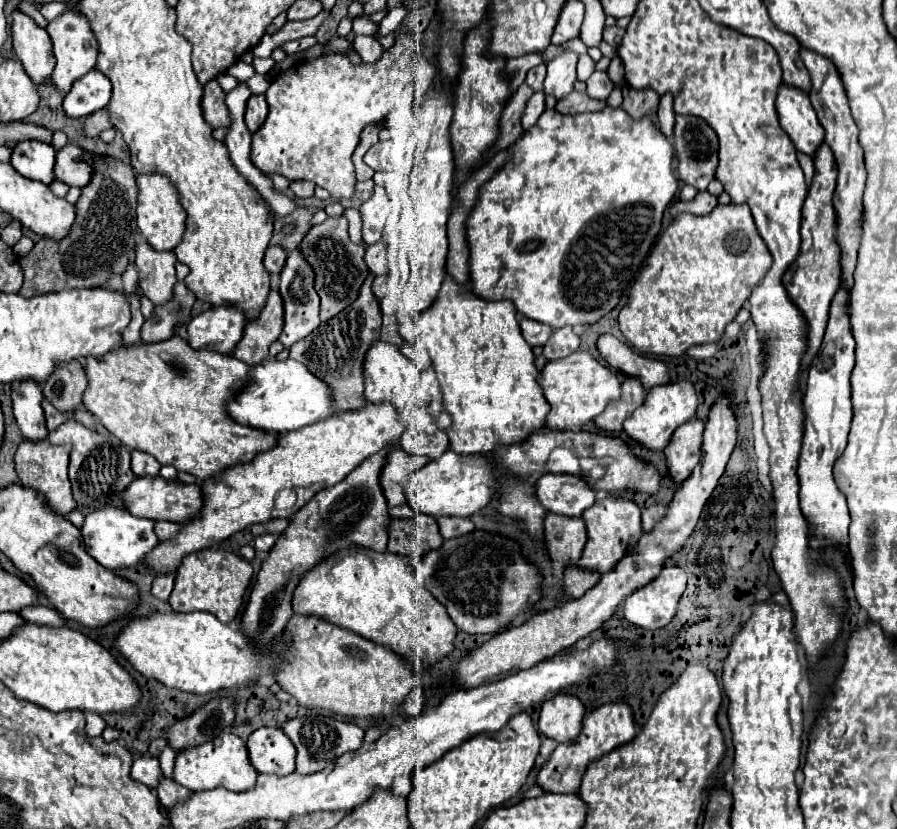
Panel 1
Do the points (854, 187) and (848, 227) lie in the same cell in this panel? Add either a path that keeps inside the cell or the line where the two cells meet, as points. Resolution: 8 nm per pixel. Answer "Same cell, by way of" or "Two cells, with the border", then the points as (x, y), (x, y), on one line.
Same cell, by way of (848, 207)

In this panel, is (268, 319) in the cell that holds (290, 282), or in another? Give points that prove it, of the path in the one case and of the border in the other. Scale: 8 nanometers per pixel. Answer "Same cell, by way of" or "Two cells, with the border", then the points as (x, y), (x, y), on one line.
Two cells, with the border (278, 278), (278, 289), (281, 293), (281, 296), (283, 297), (284, 302), (284, 326), (278, 341)

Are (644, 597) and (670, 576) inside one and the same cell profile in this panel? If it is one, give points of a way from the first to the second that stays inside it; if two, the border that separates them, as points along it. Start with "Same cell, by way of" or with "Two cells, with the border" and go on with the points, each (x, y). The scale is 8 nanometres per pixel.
Same cell, by way of (658, 588)

